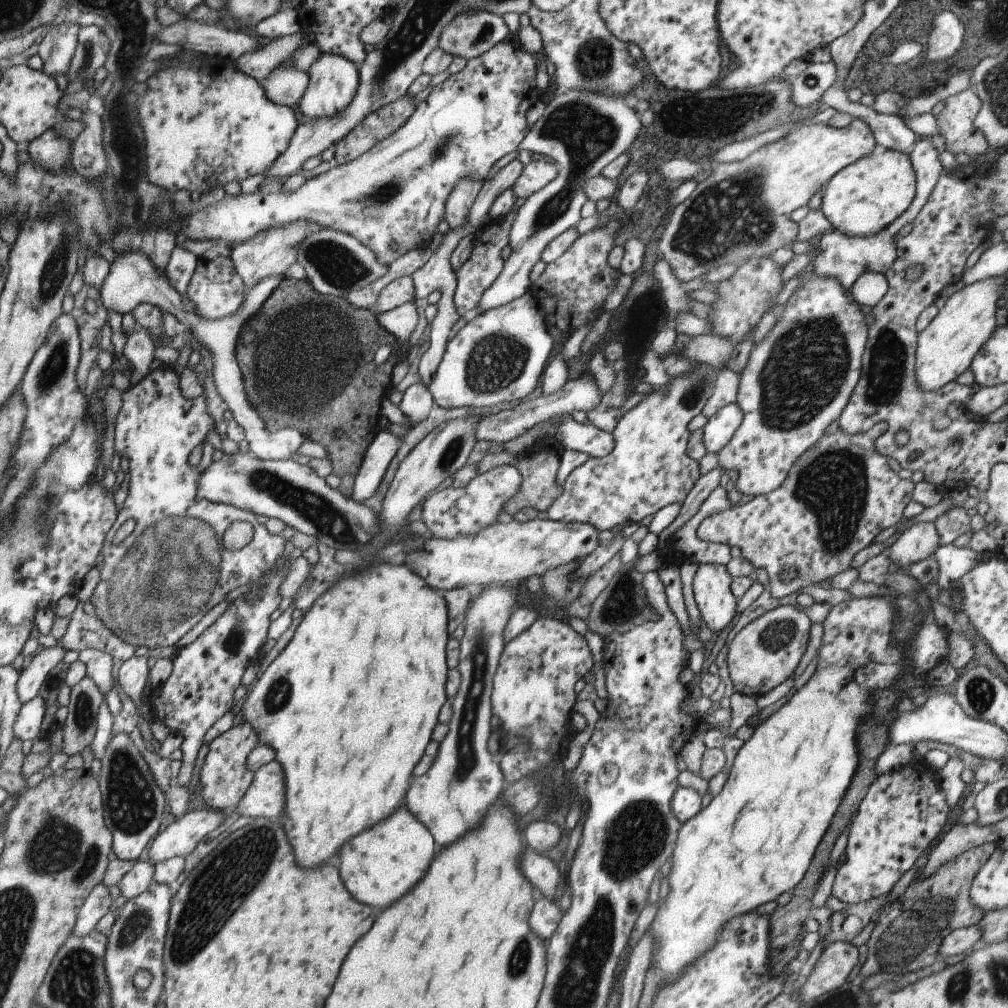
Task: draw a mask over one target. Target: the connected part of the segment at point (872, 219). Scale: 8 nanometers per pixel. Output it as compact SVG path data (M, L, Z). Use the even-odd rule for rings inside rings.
M877 146L868 156L856 160L853 164L848 164L846 168L836 172L828 180L820 210L836 231L854 237L875 236L906 212L910 204L912 204L915 195L916 178L909 155L904 152L883 149L882 146Z

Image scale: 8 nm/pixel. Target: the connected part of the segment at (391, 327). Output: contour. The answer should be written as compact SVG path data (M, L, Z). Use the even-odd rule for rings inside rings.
M414 301L379 314L377 320L382 327L398 338L402 348L404 348L403 344L411 346L415 342L413 335L415 335L416 326L418 326L418 312Z

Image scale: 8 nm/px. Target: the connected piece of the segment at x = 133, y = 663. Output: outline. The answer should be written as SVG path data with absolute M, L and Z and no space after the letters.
M131 656L118 671L118 683L133 701L139 701L149 680L148 656Z

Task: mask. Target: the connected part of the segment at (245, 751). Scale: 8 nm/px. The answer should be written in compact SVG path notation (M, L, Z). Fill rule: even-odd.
M248 722L236 724L212 740L201 770L201 796L210 809L235 810L254 778L246 764L248 755L259 744L258 733Z

